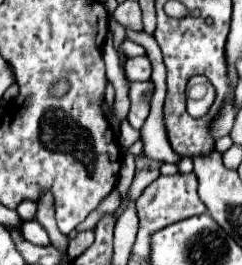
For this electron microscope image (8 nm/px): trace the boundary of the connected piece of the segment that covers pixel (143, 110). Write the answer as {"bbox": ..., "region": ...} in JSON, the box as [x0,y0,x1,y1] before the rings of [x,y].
{"bbox":[127,81,155,129],"region":[[[127,81],[127,85],[129,85],[129,101],[131,101],[127,119],[135,129],[141,129],[149,115],[149,105],[155,85],[153,81]]]}

